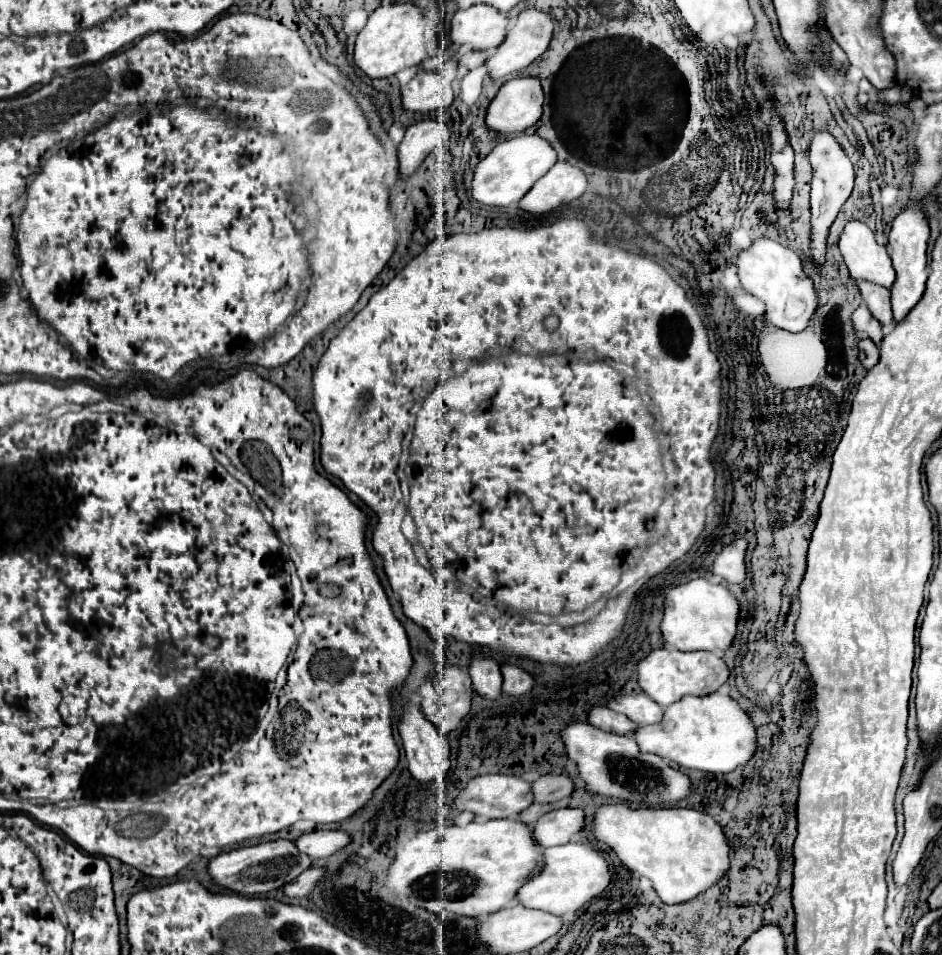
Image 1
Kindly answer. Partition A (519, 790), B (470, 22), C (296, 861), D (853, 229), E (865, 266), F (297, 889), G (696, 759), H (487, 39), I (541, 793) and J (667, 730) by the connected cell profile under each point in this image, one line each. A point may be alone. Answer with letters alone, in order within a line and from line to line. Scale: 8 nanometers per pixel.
A
B H
C
D E
F
G J
I

